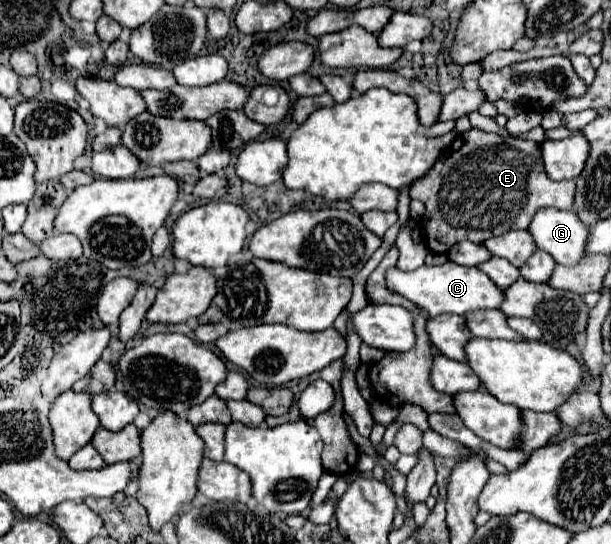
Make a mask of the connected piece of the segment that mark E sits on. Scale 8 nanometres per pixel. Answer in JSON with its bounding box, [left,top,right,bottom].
[410,128,574,254]

